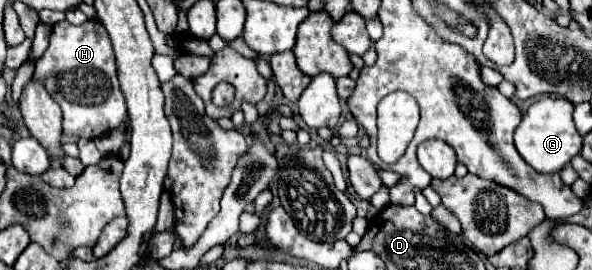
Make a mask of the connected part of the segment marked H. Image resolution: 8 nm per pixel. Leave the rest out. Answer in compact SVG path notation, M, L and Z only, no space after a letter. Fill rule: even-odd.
M89 19L83 25L71 25L69 21L55 23L49 47L35 63L33 79L41 79L63 109L63 133L67 137L95 139L105 131L117 129L127 115L113 47L105 27L95 19Z

